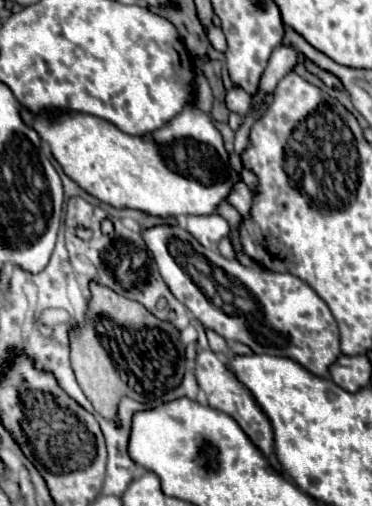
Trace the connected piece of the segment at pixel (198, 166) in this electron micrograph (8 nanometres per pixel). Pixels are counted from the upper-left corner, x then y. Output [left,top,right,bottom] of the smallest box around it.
[21,105,241,217]

